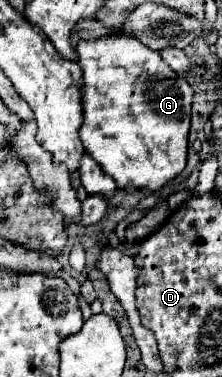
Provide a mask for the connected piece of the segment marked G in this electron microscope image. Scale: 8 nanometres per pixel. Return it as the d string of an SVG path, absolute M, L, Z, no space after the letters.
M111 33L79 41L77 53L77 63L83 71L83 125L79 129L79 137L85 151L109 177L115 179L117 187L149 191L161 189L185 169L193 87L165 65L159 51L149 49L129 33Z

